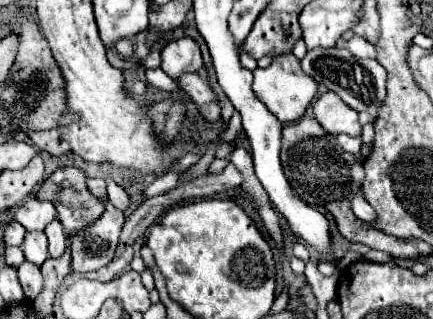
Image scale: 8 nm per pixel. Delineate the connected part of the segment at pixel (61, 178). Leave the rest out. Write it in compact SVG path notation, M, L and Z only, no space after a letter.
M60 167L56 169L38 189L38 199L48 199L54 203L58 219L64 225L64 231L68 237L74 237L76 233L82 233L88 225L92 225L92 221L100 219L104 213L104 201L100 201L98 197L92 197L92 193L88 193L86 187L86 173L78 167Z

